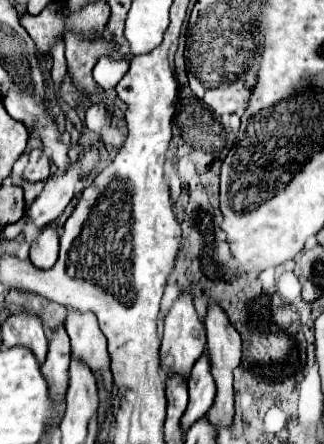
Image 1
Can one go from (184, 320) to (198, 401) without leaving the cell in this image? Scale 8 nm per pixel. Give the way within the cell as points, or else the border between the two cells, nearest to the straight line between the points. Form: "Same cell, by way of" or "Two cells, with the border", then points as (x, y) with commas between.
Two cells, with the border (186, 378), (188, 378), (188, 374), (191, 372), (191, 369), (193, 368), (195, 361), (204, 352), (207, 351)

